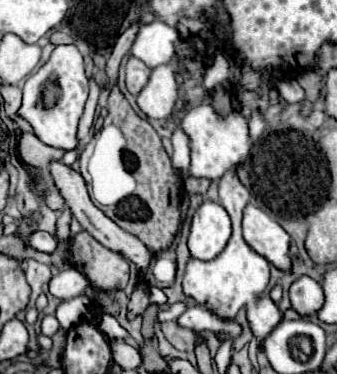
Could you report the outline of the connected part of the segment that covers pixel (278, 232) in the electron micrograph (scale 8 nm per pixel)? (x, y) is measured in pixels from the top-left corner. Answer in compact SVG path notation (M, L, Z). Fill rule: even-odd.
M251 203L243 209L243 237L253 251L267 257L267 261L279 271L293 269L289 255L291 235L273 217Z

